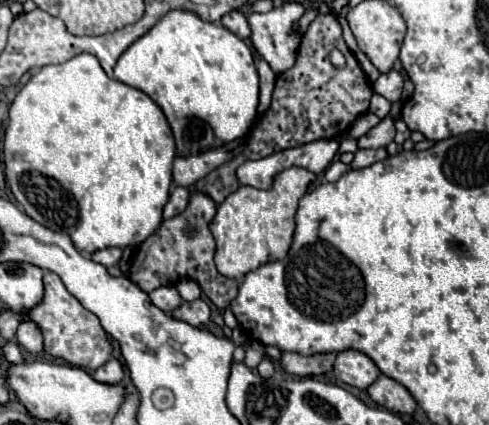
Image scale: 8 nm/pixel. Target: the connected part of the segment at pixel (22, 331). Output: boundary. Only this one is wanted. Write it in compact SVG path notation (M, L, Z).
M22 322L18 332L16 332L16 340L22 348L26 348L28 352L32 354L40 354L44 350L44 344L42 344L42 334L38 330L36 324L32 322Z

